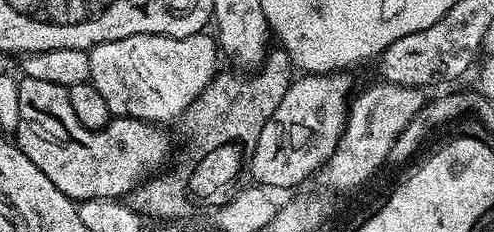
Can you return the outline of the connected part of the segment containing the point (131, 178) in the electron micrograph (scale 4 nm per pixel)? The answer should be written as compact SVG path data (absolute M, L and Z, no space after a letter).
M25 76L18 86L20 123L16 144L76 203L101 197L125 198L144 179L161 170L171 156L170 137L161 124L115 116L105 129L89 129L76 119L66 87Z

